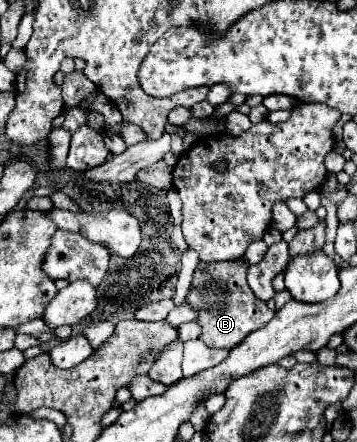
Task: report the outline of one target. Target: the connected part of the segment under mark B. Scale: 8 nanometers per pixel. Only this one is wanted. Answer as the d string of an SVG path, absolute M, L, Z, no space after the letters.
M243 260L201 264L193 274L193 286L189 290L187 302L199 312L197 322L203 326L201 340L209 348L235 348L247 334L265 326L275 314L265 302L257 300L249 288L247 266L243 266Z

